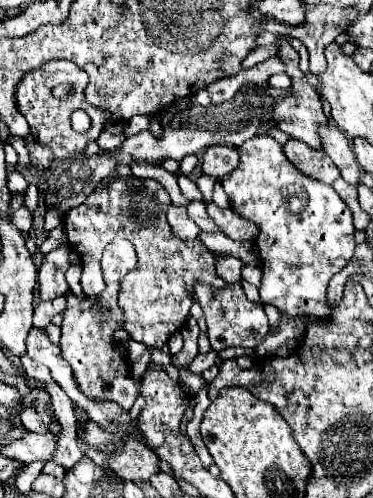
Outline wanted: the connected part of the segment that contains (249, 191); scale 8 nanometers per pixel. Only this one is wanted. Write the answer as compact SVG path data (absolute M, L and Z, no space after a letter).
M258 134L258 138L250 138L250 142L246 142L246 146L240 146L238 148L240 152L240 164L222 178L222 188L228 196L228 202L230 206L234 208L236 214L240 214L242 218L254 222L260 226L260 234L258 238L254 240L256 244L256 252L262 260L262 284L260 284L260 300L264 304L272 304L276 306L280 312L288 314L288 316L314 316L314 318L328 318L330 316L330 306L328 306L328 300L326 300L326 288L328 288L328 282L334 274L338 274L348 262L350 258L354 256L354 226L352 226L352 214L350 214L350 208L342 202L342 198L338 198L338 194L334 192L332 186L324 184L324 182L318 182L314 178L308 178L304 176L300 170L296 170L296 166L292 166L292 162L284 156L284 150L282 150L282 144L278 144L272 136L268 134Z

